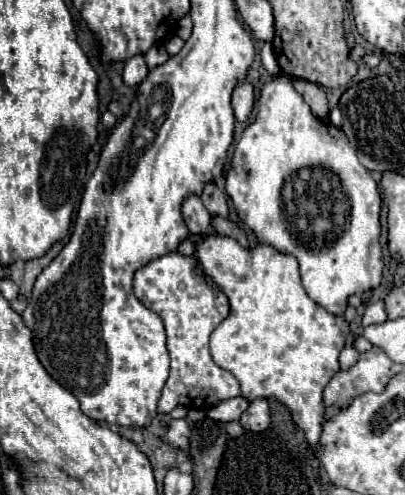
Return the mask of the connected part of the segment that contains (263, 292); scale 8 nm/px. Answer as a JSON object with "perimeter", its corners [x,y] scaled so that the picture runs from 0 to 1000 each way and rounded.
{"perimeter":[[[541,473],[501,477],[481,489],[477,521],[536,582],[565,602],[565,638],[521,675],[521,719],[536,739],[570,752],[595,776],[595,800],[615,812],[625,804],[684,804],[699,812],[753,873],[758,889],[788,909],[788,881],[798,861],[798,784],[822,756],[837,752],[837,711],[862,679],[862,655],[847,638],[822,638],[783,618],[743,578],[738,533],[723,517],[694,513],[669,497],[640,493],[620,505],[590,497],[585,485]]]}

